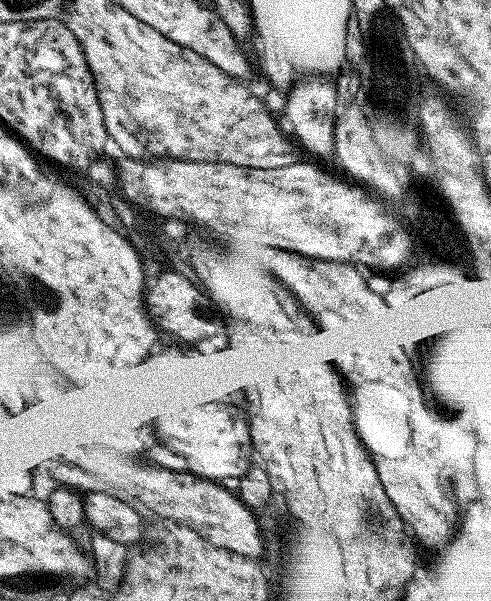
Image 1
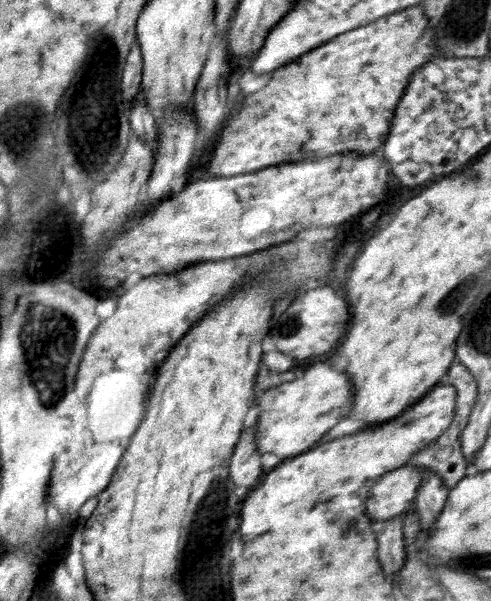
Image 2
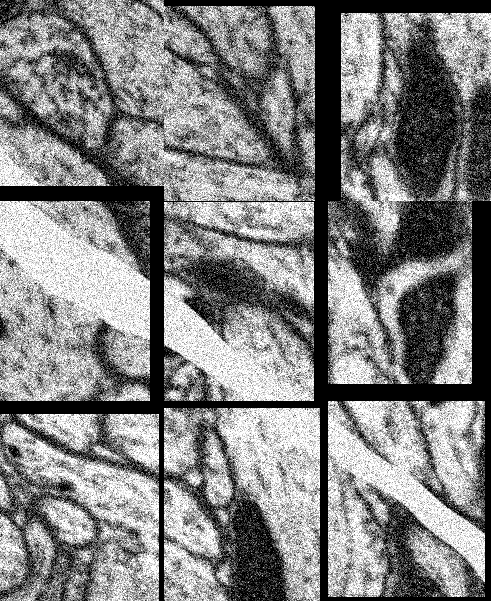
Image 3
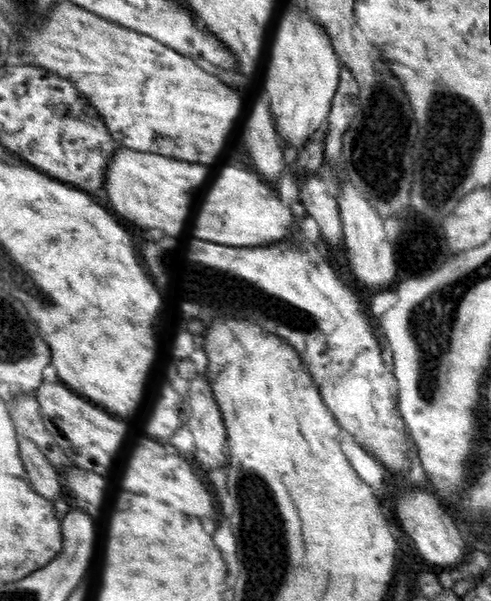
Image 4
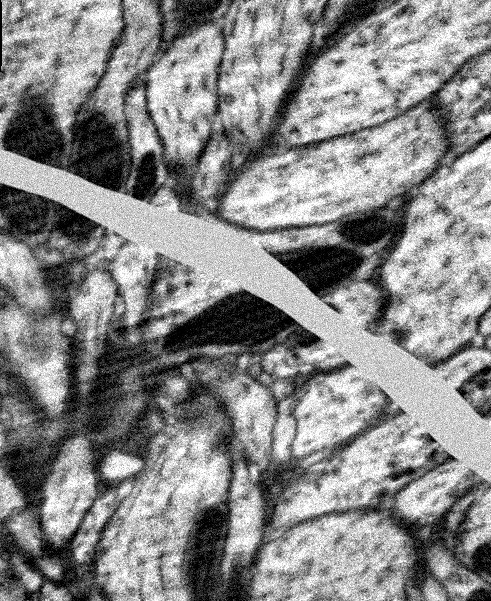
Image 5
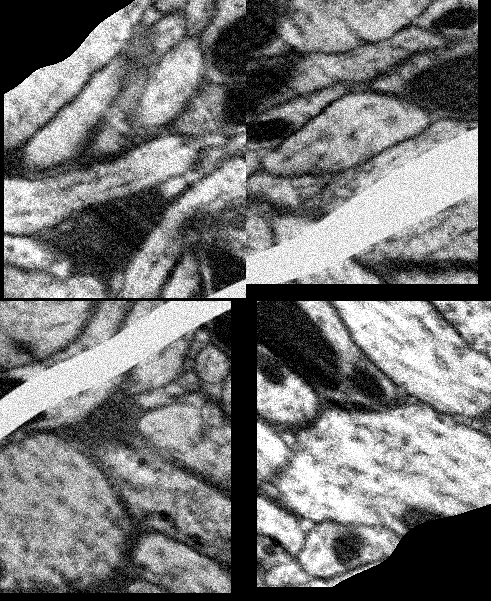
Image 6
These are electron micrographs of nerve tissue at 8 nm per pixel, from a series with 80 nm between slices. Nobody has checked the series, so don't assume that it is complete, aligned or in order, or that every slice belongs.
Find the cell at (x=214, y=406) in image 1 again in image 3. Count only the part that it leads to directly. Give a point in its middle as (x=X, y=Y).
(x=138, y=427)

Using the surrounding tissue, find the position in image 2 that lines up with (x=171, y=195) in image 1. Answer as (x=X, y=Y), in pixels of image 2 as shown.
(x=318, y=199)

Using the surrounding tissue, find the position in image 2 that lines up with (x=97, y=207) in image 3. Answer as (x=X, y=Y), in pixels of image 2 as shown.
(x=393, y=226)

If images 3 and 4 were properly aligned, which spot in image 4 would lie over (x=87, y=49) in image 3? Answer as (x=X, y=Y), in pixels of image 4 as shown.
(x=86, y=95)

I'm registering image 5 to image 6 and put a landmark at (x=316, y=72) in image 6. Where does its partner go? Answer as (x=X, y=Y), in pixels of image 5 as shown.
(x=110, y=113)

